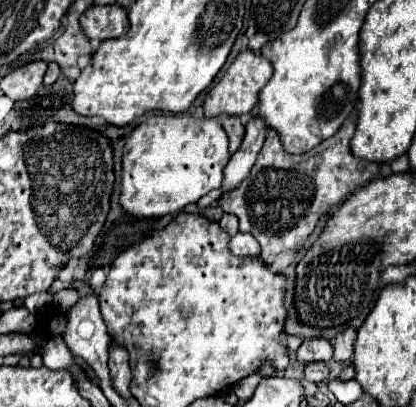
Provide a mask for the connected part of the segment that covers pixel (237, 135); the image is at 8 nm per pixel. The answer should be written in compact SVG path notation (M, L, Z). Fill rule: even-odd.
M222 115L222 117L218 117L218 119L222 121L222 127L224 127L224 131L226 131L226 135L228 135L228 141L230 141L228 151L234 153L234 151L240 147L242 139L244 139L244 125L240 123L238 117Z

